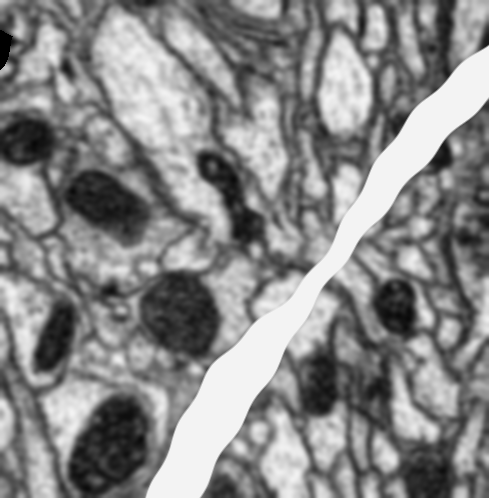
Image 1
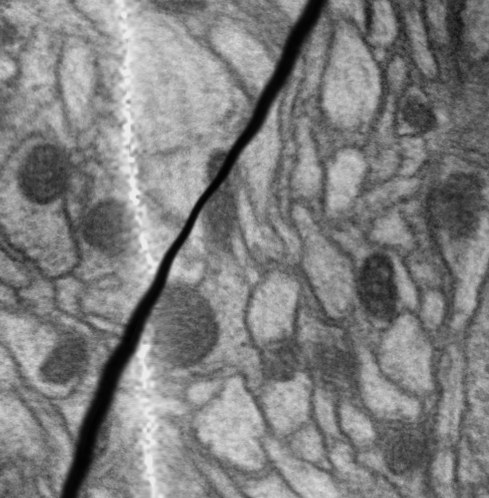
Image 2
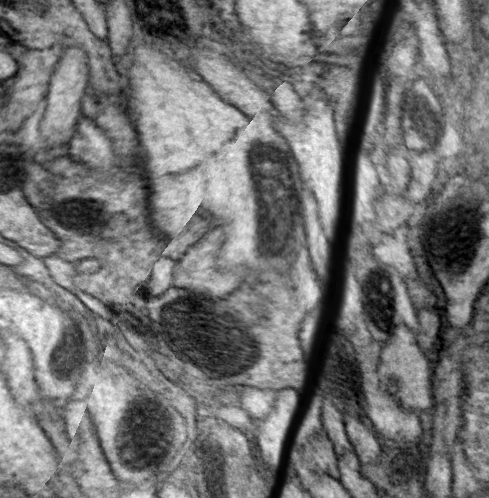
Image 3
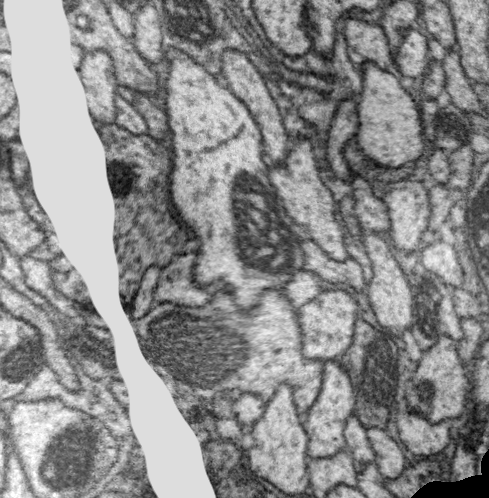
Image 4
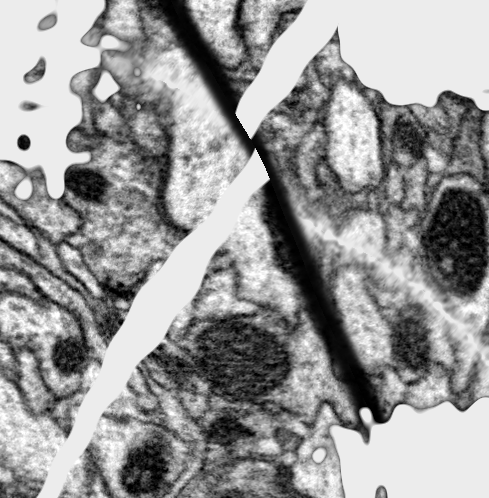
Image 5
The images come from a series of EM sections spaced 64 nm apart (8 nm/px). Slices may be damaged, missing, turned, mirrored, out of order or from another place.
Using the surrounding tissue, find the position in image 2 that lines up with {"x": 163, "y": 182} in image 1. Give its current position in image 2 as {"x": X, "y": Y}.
{"x": 152, "y": 175}

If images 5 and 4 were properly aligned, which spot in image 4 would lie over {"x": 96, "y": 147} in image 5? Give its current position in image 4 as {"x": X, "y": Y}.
{"x": 120, "y": 140}

